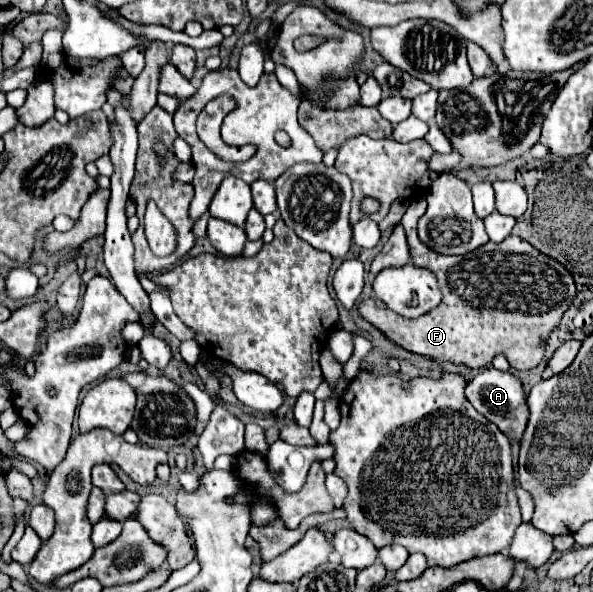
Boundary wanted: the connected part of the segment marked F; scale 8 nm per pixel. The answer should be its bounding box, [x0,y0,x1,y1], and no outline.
[358,198,576,370]

